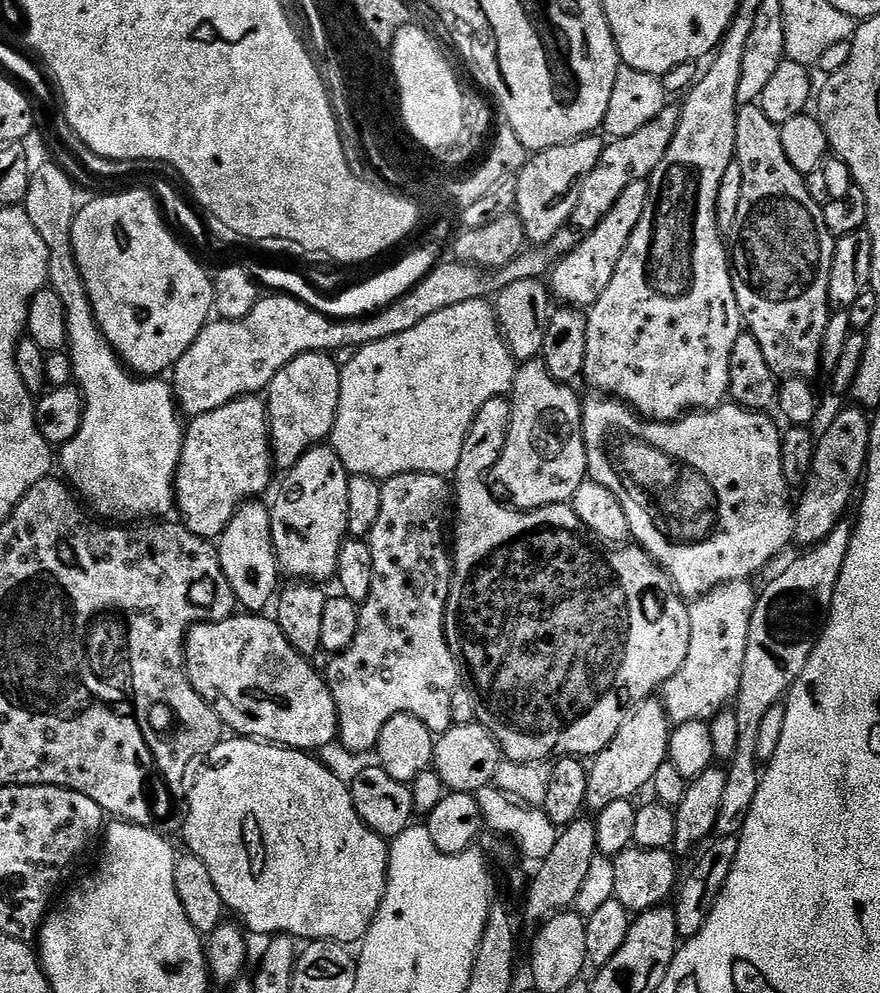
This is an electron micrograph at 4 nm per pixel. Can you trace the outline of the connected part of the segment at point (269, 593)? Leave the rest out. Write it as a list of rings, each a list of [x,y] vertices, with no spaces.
[[[245,501],[218,538],[217,552],[223,573],[234,590],[237,603],[249,613],[258,614],[275,599],[280,567],[273,546],[271,509],[263,501]]]

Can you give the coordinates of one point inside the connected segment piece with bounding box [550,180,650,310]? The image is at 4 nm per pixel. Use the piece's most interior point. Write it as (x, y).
(577, 279)

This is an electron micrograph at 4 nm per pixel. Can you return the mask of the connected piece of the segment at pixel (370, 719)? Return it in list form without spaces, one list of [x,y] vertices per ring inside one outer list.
[[[411,472],[410,474],[398,474],[394,478],[390,478],[389,480],[383,481],[381,483],[380,489],[382,490],[382,511],[378,514],[378,522],[373,526],[372,532],[366,537],[368,545],[370,546],[370,550],[374,554],[374,582],[372,583],[372,589],[370,590],[370,594],[364,600],[363,604],[360,605],[360,621],[358,622],[358,634],[354,636],[354,642],[350,644],[350,646],[345,650],[345,652],[335,653],[331,657],[332,660],[328,664],[328,672],[326,671],[326,679],[328,681],[328,689],[330,690],[330,694],[334,698],[334,706],[336,707],[336,713],[338,714],[338,722],[340,723],[340,730],[338,733],[338,744],[341,744],[342,747],[345,748],[348,752],[368,752],[371,753],[373,749],[375,749],[376,743],[378,742],[378,734],[382,734],[382,726],[386,726],[386,722],[390,722],[390,718],[394,718],[398,714],[406,714],[410,713],[414,718],[418,718],[424,725],[427,726],[431,732],[434,734],[439,734],[442,732],[449,732],[449,730],[454,727],[452,722],[452,711],[450,710],[450,705],[454,702],[454,690],[458,690],[462,687],[462,680],[460,680],[460,668],[462,672],[462,664],[458,659],[457,653],[454,651],[453,645],[452,648],[448,645],[448,636],[444,631],[446,631],[446,625],[444,622],[444,615],[446,614],[446,606],[448,605],[448,595],[450,594],[450,590],[452,589],[452,570],[454,567],[454,556],[450,551],[450,532],[448,532],[444,527],[449,527],[450,524],[450,516],[448,520],[448,507],[453,507],[454,504],[454,488],[448,485],[449,481],[445,479],[443,476],[439,476],[438,474],[426,474],[425,472]]]

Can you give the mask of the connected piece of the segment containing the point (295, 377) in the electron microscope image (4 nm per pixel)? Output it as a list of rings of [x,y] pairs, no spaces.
[[[307,352],[290,362],[268,383],[266,403],[268,405],[268,435],[272,437],[272,458],[277,469],[293,468],[305,456],[309,448],[323,445],[331,437],[340,401],[340,369],[327,352]]]

